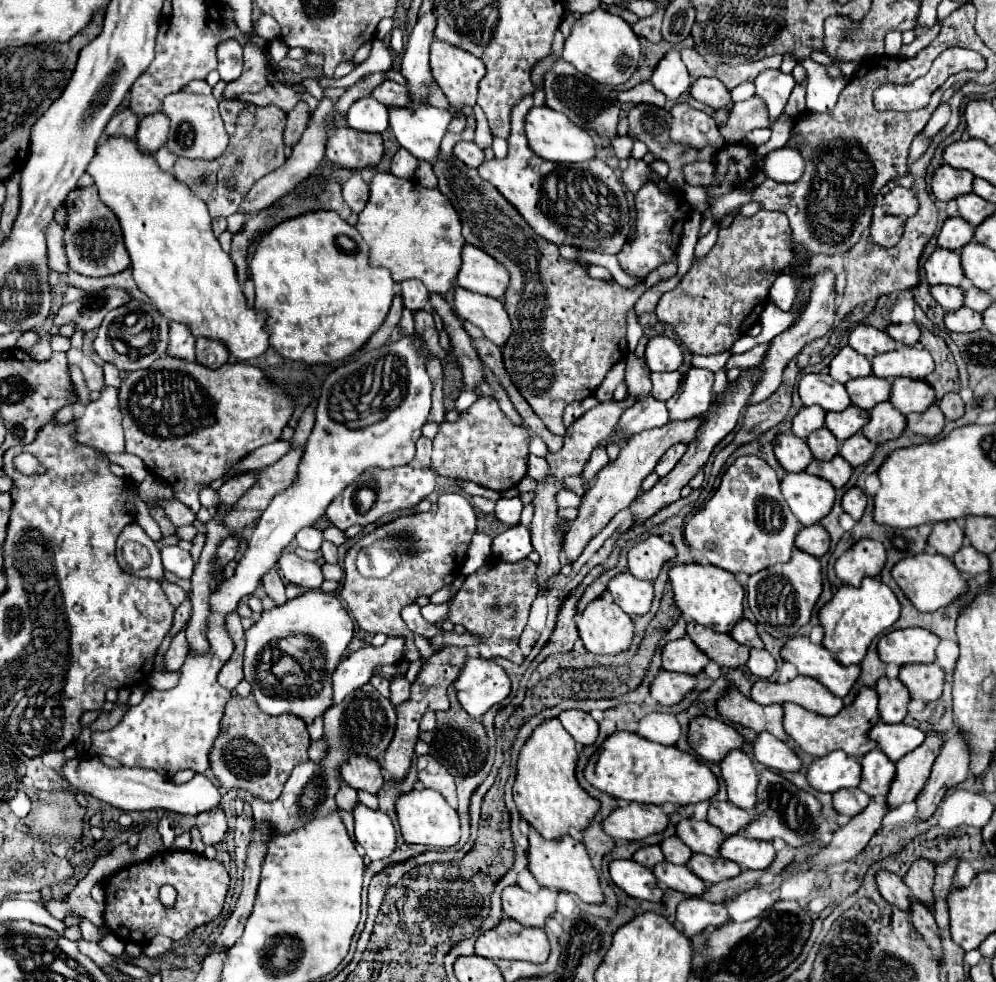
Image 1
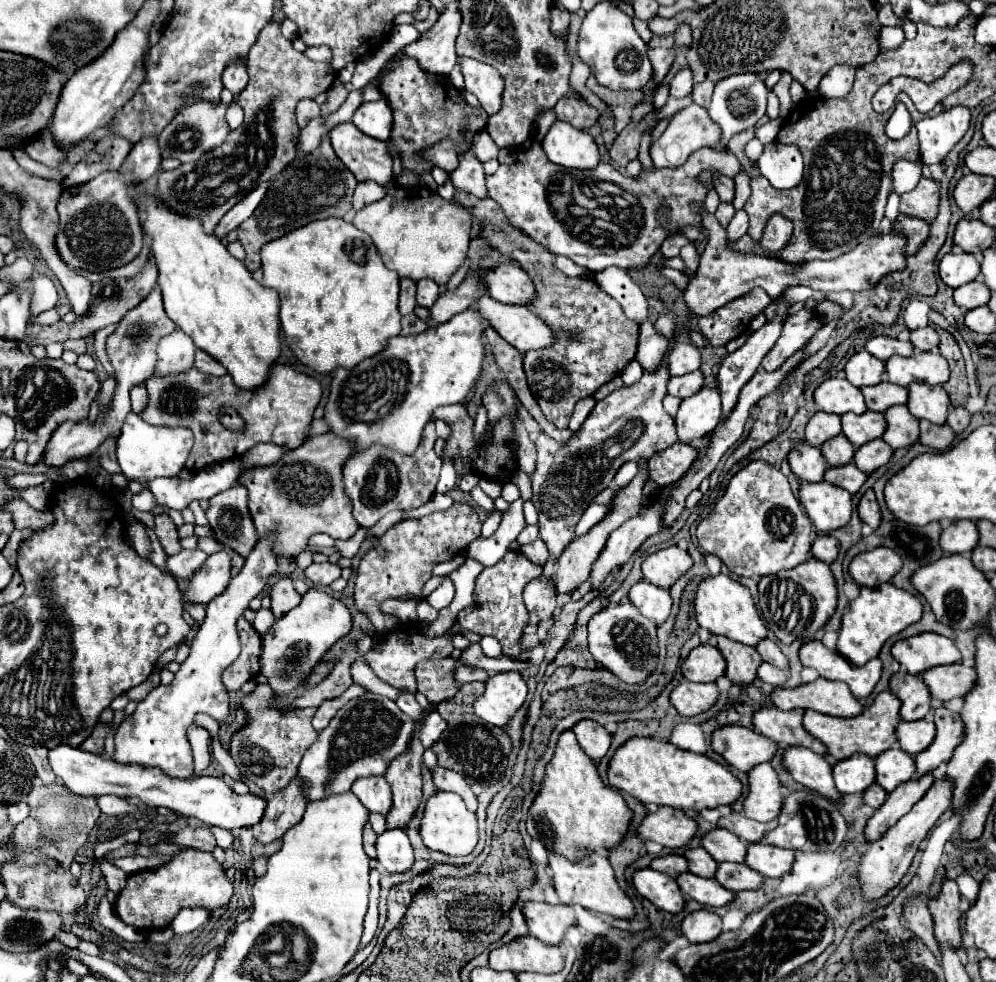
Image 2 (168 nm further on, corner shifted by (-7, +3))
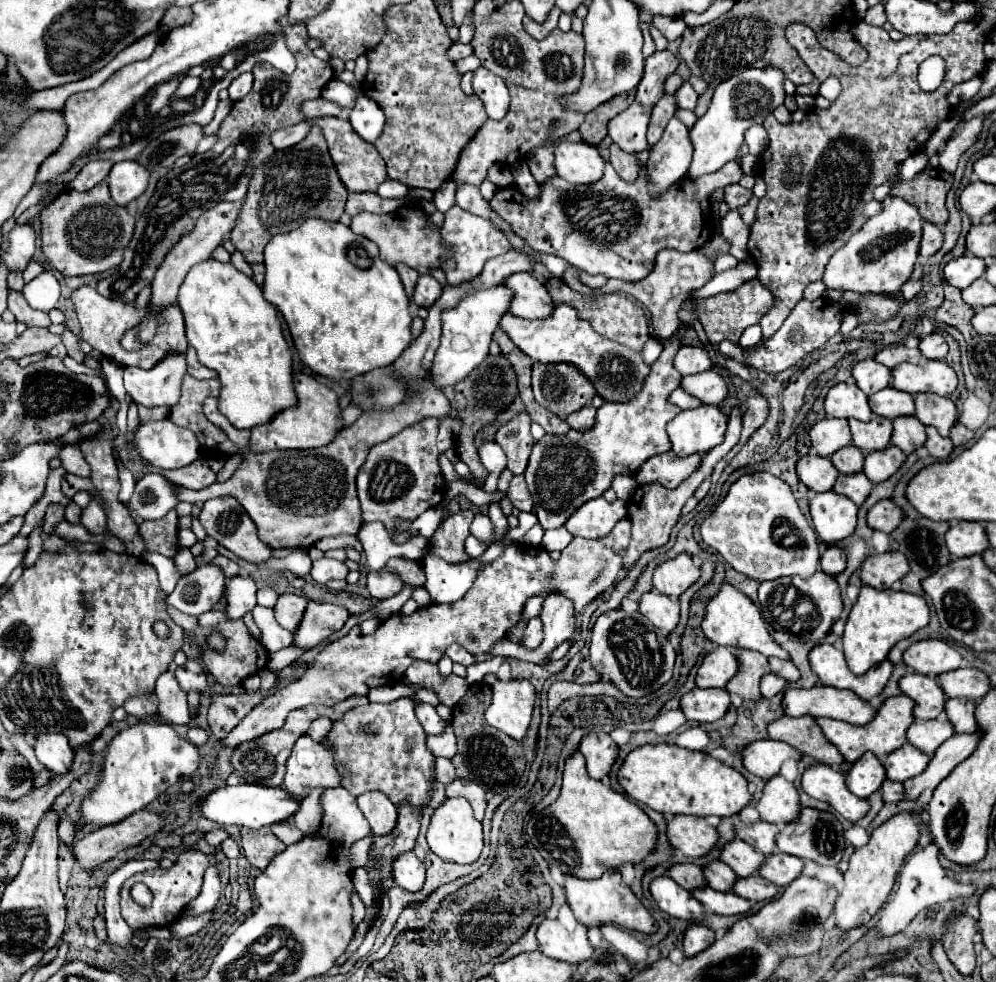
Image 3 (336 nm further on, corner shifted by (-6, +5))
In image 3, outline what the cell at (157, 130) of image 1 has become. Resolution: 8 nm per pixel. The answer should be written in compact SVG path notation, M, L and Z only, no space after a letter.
M119 161L113 165L107 183L115 203L127 205L131 199L137 199L147 189L149 173L135 161Z

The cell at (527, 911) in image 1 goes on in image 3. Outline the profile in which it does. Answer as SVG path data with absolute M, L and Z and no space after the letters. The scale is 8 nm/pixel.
M543 919L537 927L537 941L539 949L559 961L567 961L577 965L593 955L593 947L587 941L587 927L577 923L573 931L567 931L559 919Z

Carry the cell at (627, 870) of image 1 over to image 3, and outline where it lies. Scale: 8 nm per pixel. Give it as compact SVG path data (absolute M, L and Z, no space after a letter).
M667 875L655 877L649 885L649 891L657 901L659 909L669 913L671 917L693 921L693 923L699 923L703 919L701 903L687 889L679 887L679 883L671 881Z

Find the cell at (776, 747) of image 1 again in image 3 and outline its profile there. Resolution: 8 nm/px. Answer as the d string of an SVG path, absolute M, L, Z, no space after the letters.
M815 763L805 769L803 779L801 779L801 789L815 799L827 801L847 821L855 823L869 811L869 805L865 799L851 795L847 791L843 779L845 779L843 773L833 769L831 765Z

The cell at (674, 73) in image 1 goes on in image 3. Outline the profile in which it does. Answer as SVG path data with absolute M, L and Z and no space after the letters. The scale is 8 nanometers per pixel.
M685 81L677 91L675 91L675 95L673 95L675 99L677 99L677 105L681 107L681 109L695 109L695 103L697 103L697 93L693 91L693 87L691 87L691 83L689 81Z

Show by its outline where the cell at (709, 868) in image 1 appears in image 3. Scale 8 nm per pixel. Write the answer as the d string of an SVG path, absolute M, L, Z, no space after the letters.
M755 875L755 877L745 877L737 879L733 883L733 893L749 899L749 901L769 901L777 895L777 887L769 883L767 879Z

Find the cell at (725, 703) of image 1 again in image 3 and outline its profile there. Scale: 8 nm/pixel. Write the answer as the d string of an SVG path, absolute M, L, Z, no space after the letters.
M783 715L769 723L767 733L769 733L769 739L785 741L791 747L795 747L799 753L809 755L815 761L821 761L833 767L843 763L841 753L825 739L819 725L815 723L815 717L811 715L803 715L803 717Z

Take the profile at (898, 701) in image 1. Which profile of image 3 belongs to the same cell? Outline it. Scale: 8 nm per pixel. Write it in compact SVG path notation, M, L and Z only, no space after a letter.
M907 673L899 681L899 689L903 695L915 701L915 707L913 707L915 719L935 719L945 707L943 689L939 689L933 677L923 677L919 673Z

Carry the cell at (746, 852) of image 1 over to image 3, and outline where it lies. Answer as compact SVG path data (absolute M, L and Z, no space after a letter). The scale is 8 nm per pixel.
M773 853L765 857L763 865L759 867L759 875L775 883L777 887L787 887L787 883L791 883L801 875L801 869L803 869L803 863L799 857Z

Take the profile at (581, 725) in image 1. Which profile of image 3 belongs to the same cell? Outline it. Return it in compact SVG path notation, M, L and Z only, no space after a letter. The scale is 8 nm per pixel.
M599 731L599 733L587 733L579 743L579 751L587 761L589 775L595 779L603 779L609 773L619 747L607 733Z

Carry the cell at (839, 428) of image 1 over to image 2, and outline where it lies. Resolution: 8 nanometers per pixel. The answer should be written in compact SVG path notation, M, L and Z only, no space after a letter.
M866 411L862 415L856 413L842 415L842 433L854 447L860 447L868 441L882 437L884 429L886 429L886 419L882 413Z

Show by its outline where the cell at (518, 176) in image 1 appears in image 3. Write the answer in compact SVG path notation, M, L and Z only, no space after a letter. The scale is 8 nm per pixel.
M611 163L605 165L603 177L595 185L575 187L563 177L551 177L539 185L539 197L525 197L517 187L503 187L491 207L511 223L511 227L537 251L563 257L577 269L625 281L647 277L655 265L655 255L665 249L695 251L713 235L711 227L711 193L729 183L739 183L743 171L737 163L727 163L715 173L701 177L683 177L667 193L653 197L649 193L647 167L641 165L635 181L623 181Z

